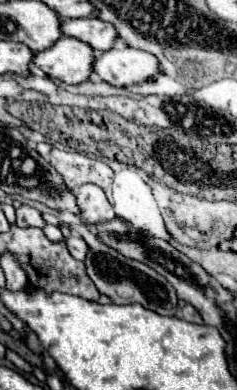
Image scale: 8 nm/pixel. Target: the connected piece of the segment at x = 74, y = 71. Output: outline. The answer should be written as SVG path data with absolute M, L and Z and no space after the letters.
M60 36L46 52L34 52L32 64L46 68L52 78L66 84L86 82L92 72L92 48L72 36Z

